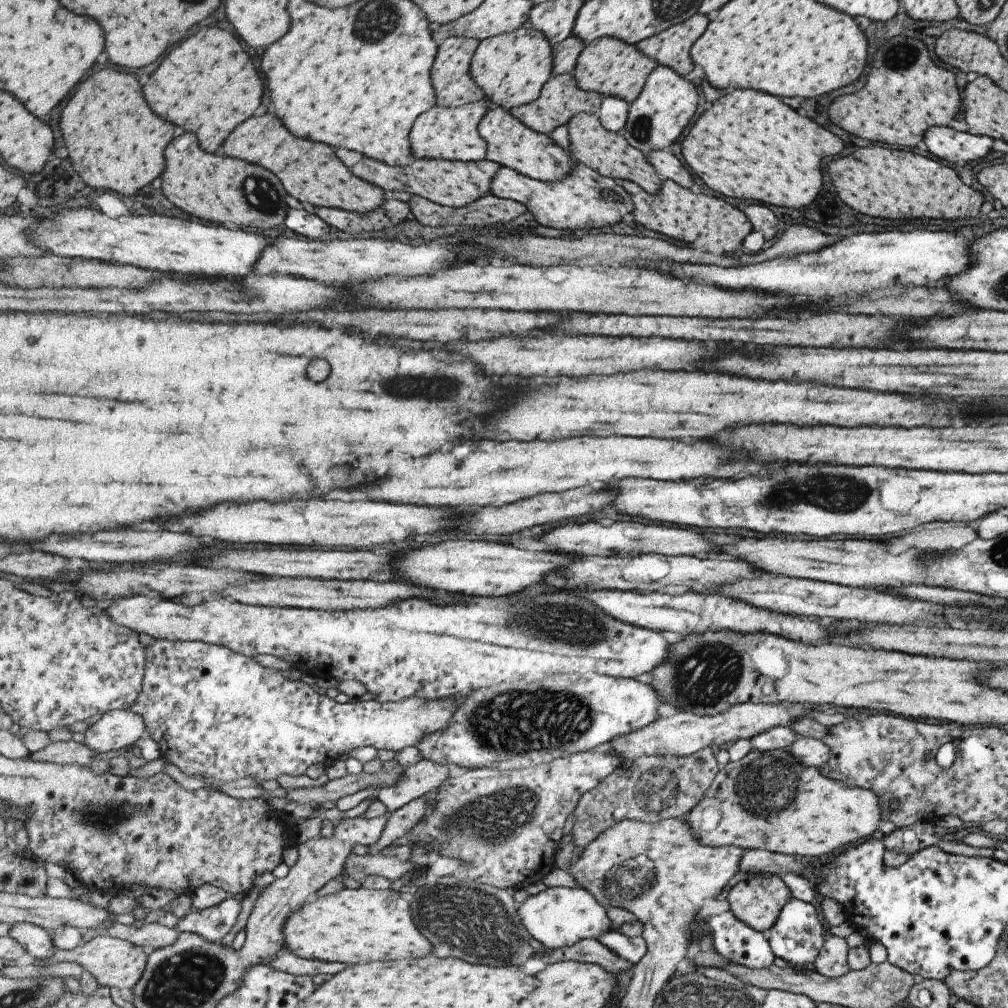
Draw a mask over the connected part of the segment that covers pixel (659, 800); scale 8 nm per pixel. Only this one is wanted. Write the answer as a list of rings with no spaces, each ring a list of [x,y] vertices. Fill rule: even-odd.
[[[705,747],[683,758],[643,755],[634,761],[621,762],[613,773],[583,793],[574,811],[576,820],[571,829],[576,844],[574,854],[581,853],[600,832],[623,819],[654,823],[683,818],[703,796],[719,770],[714,754],[715,749]]]

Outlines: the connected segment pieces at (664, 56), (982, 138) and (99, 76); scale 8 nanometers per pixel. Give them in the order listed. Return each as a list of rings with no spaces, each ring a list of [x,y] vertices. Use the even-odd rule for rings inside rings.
[[[697,12],[683,22],[667,27],[634,45],[658,65],[669,67],[679,76],[685,76],[694,65],[690,59],[690,46],[703,34],[707,25],[707,17]]]
[[[951,127],[927,128],[923,136],[925,148],[941,160],[953,164],[973,164],[992,150],[992,138],[985,135],[972,135]]]
[[[113,68],[93,74],[69,100],[63,112],[65,142],[71,160],[85,182],[97,190],[117,190],[133,196],[157,180],[165,168],[165,148],[175,138],[175,124],[165,118],[153,118],[139,76]]]

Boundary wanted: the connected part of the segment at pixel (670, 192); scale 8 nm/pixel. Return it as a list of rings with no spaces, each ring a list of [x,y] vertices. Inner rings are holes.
[[[669,179],[662,181],[655,194],[645,192],[631,181],[623,180],[623,188],[627,194],[630,194],[635,205],[632,214],[635,224],[659,232],[671,240],[691,244],[701,253],[713,253],[718,256],[732,253],[743,238],[752,231],[752,224],[745,215],[725,202],[723,198],[701,192],[694,194]]]

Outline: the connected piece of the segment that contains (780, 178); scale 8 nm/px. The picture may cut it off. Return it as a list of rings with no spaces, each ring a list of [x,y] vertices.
[[[735,90],[719,98],[709,110],[705,110],[695,124],[689,128],[681,142],[681,156],[685,164],[693,170],[703,184],[731,198],[755,200],[769,206],[803,208],[815,200],[821,188],[821,160],[827,156],[837,156],[843,150],[843,142],[829,130],[817,126],[809,118],[801,118],[795,110],[781,104],[779,98],[755,92],[755,90]]]

